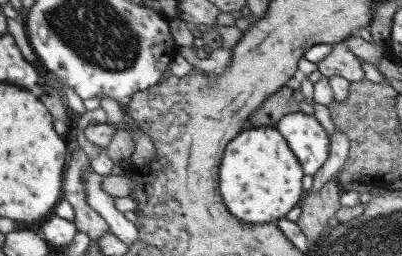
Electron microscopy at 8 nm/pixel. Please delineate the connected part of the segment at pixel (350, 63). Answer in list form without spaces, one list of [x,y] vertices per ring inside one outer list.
[[[337,46],[331,49],[322,61],[314,63],[316,69],[324,76],[340,75],[351,83],[362,83],[364,70],[360,66],[360,58],[352,55],[346,48]]]

